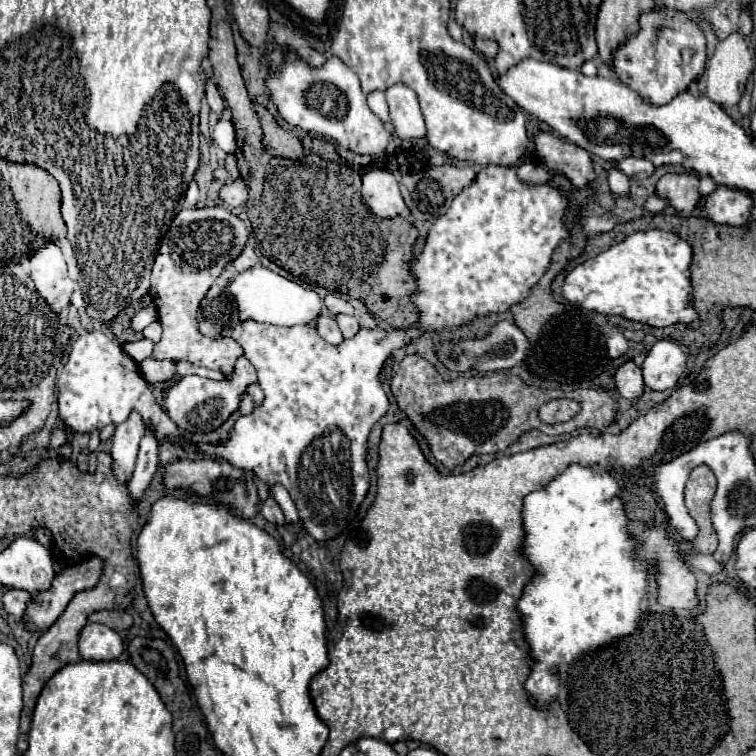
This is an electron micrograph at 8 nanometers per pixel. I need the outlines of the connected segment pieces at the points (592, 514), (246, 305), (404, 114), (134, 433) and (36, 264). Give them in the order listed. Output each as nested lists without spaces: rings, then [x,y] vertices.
[[[571,465],[545,489],[533,491],[525,497],[523,551],[537,567],[537,575],[527,583],[517,609],[521,613],[525,639],[535,659],[531,675],[525,681],[525,689],[533,699],[537,699],[539,707],[547,707],[557,697],[561,677],[555,675],[555,671],[563,663],[569,665],[587,651],[605,647],[617,637],[631,635],[639,625],[641,605],[647,601],[647,565],[631,557],[637,543],[627,533],[627,517],[617,493],[619,485],[609,471],[597,465]]]
[[[257,265],[243,273],[239,273],[227,287],[227,291],[237,299],[239,303],[239,317],[241,321],[255,319],[259,323],[273,323],[273,325],[303,325],[315,321],[315,317],[321,313],[321,297],[315,289],[303,287],[295,281],[289,281],[281,277],[279,273]]]
[[[393,85],[385,93],[387,93],[393,131],[401,139],[425,137],[427,133],[425,121],[423,121],[423,113],[421,113],[415,91],[405,85]]]
[[[133,411],[133,415],[129,415],[129,419],[119,423],[115,429],[111,457],[113,457],[115,477],[121,483],[129,481],[129,475],[135,469],[135,459],[137,459],[139,441],[143,437],[143,433],[145,433],[143,419],[141,419],[141,415],[137,415],[137,411]]]
[[[45,239],[41,247],[35,247],[29,257],[31,279],[39,295],[49,303],[55,313],[61,313],[69,305],[73,293],[73,281],[67,273],[65,257],[57,243]]]

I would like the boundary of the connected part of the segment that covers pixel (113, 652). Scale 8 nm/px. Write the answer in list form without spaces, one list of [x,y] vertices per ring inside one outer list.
[[[87,623],[79,635],[79,653],[85,661],[113,661],[121,655],[123,641],[121,637],[101,625],[101,623]]]

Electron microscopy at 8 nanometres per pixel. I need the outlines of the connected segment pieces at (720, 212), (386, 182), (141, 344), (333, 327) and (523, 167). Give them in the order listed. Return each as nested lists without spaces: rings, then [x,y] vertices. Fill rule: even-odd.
[[[719,185],[705,201],[707,217],[723,225],[745,225],[751,217],[753,199],[745,191]]]
[[[371,169],[363,175],[363,187],[361,187],[365,203],[371,207],[371,211],[377,217],[389,219],[405,213],[405,201],[399,191],[399,183],[393,177],[393,173],[385,169]]]
[[[142,339],[136,342],[123,343],[123,351],[131,357],[131,359],[137,359],[143,361],[147,357],[151,357],[153,353],[154,343],[149,339]]]
[[[319,315],[317,317],[317,333],[331,345],[339,345],[343,341],[343,335],[335,323],[333,317],[329,315]]]
[[[521,163],[517,169],[517,179],[521,179],[525,185],[531,185],[531,187],[549,181],[551,177],[553,177],[553,173],[547,171],[539,163]]]

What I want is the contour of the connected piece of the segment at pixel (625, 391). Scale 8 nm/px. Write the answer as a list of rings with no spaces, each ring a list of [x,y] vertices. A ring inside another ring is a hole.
[[[625,361],[615,371],[615,383],[623,397],[637,399],[643,393],[643,375],[641,369],[633,361]]]

